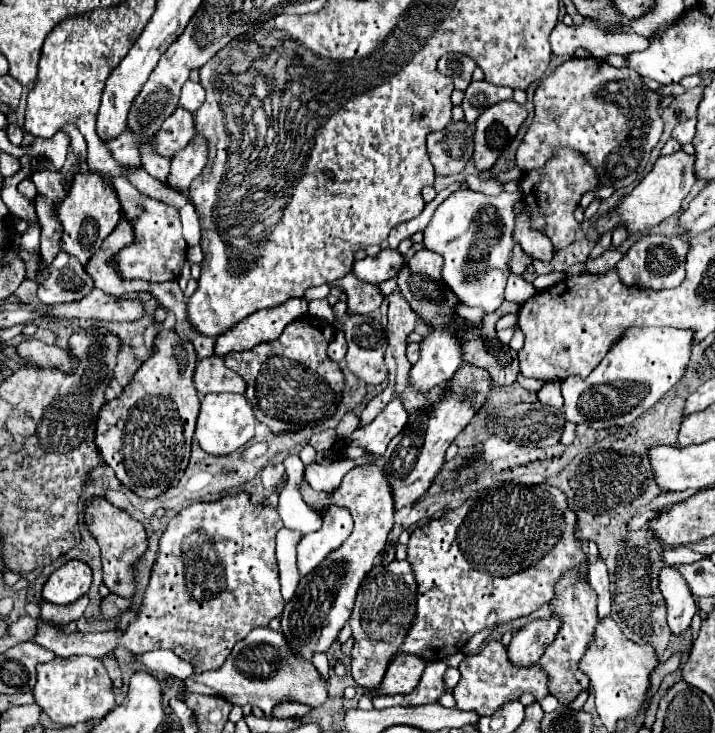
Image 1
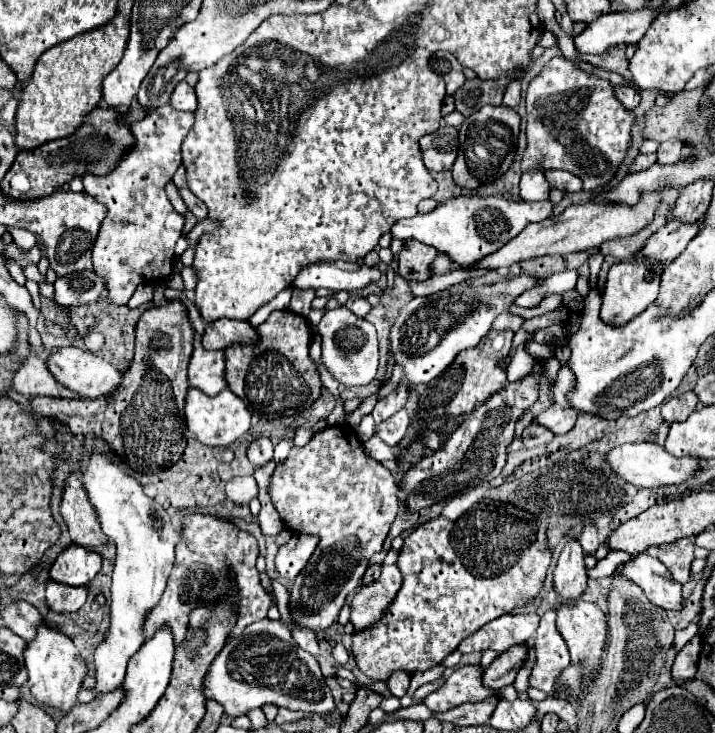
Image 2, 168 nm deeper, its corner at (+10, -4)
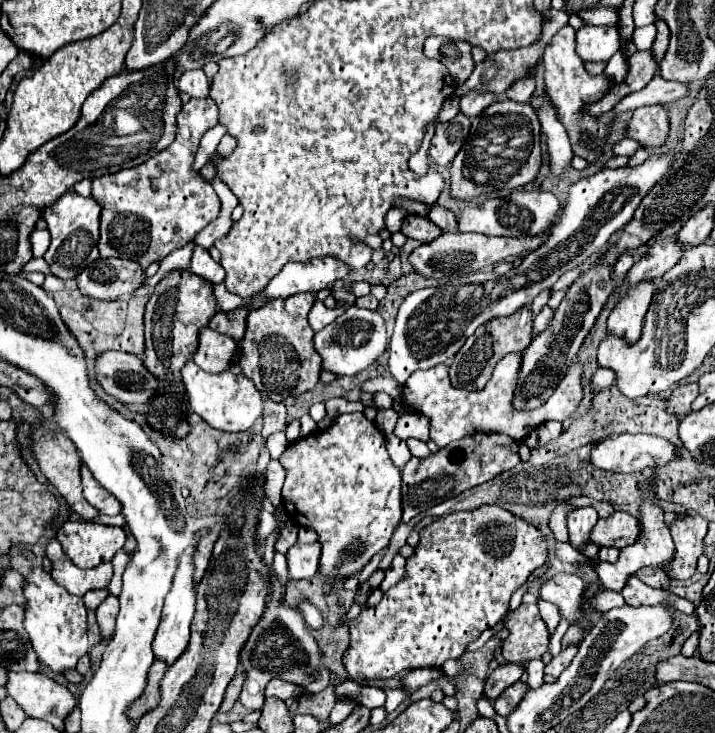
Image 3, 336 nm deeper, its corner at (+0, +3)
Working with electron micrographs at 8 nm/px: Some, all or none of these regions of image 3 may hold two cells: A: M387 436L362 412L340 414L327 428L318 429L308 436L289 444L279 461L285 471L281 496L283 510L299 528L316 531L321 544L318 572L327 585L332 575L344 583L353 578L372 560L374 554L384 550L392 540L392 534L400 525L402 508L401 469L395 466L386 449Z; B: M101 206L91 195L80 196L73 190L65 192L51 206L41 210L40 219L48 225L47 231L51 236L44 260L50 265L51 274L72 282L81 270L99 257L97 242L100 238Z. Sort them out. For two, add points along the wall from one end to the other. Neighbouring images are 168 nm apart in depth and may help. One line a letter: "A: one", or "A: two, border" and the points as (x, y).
A: one
B: one

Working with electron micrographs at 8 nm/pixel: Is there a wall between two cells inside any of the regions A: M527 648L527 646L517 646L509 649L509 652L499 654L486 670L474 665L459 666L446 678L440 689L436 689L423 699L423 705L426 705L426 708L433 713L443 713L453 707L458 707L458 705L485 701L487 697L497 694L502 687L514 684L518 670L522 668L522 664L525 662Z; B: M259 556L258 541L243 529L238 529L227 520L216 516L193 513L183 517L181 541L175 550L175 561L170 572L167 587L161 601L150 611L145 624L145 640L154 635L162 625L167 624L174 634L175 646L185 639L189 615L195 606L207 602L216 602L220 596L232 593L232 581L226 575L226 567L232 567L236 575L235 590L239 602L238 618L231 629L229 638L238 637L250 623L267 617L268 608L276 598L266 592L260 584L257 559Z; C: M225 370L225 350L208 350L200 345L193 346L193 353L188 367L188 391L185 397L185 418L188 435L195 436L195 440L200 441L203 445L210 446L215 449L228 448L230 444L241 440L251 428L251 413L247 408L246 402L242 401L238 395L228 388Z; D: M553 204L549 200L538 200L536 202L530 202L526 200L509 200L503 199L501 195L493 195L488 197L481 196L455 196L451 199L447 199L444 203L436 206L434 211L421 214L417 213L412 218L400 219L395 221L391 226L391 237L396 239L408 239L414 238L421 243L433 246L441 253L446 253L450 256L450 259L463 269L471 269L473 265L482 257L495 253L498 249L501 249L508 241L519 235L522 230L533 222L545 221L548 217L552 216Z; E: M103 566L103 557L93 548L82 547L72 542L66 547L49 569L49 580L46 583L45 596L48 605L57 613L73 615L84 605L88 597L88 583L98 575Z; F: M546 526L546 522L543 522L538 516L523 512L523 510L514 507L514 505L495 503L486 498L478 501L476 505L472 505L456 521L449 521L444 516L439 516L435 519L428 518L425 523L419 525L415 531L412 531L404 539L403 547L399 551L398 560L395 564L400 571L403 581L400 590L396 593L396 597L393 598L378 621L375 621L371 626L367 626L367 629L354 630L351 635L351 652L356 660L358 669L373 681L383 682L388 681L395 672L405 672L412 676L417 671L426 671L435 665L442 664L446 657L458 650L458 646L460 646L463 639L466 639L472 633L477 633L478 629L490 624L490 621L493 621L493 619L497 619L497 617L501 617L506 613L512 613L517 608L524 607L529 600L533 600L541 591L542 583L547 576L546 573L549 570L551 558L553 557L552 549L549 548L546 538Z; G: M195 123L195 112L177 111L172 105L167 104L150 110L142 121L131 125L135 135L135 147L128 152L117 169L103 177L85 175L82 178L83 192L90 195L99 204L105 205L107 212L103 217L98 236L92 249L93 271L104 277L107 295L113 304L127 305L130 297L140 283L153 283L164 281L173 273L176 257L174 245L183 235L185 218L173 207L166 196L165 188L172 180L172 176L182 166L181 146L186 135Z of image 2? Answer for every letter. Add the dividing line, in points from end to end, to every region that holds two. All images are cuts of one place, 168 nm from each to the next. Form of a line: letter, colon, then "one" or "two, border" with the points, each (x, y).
A: two, border (482, 670), (481, 682), (486, 687), (497, 692)
B: one
C: two, border (189, 386), (195, 386), (209, 395), (216, 394), (227, 387)
D: one
E: two, border (49, 580), (53, 579), (73, 585), (87, 584)
F: one
G: one

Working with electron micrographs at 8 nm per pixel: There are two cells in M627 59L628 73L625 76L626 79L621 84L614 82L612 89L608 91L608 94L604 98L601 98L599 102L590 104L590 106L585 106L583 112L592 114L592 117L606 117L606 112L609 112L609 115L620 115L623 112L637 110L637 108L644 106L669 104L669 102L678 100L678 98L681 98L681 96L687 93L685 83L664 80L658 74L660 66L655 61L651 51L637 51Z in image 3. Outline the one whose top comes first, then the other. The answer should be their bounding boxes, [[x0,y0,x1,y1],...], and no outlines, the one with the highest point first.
[[583,51,659,117],[612,74,687,115]]

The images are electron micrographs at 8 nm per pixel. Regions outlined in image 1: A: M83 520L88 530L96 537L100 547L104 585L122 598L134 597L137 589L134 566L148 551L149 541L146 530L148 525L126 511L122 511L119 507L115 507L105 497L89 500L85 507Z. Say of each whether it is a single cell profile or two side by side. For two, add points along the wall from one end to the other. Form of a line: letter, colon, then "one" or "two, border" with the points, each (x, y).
A: one

